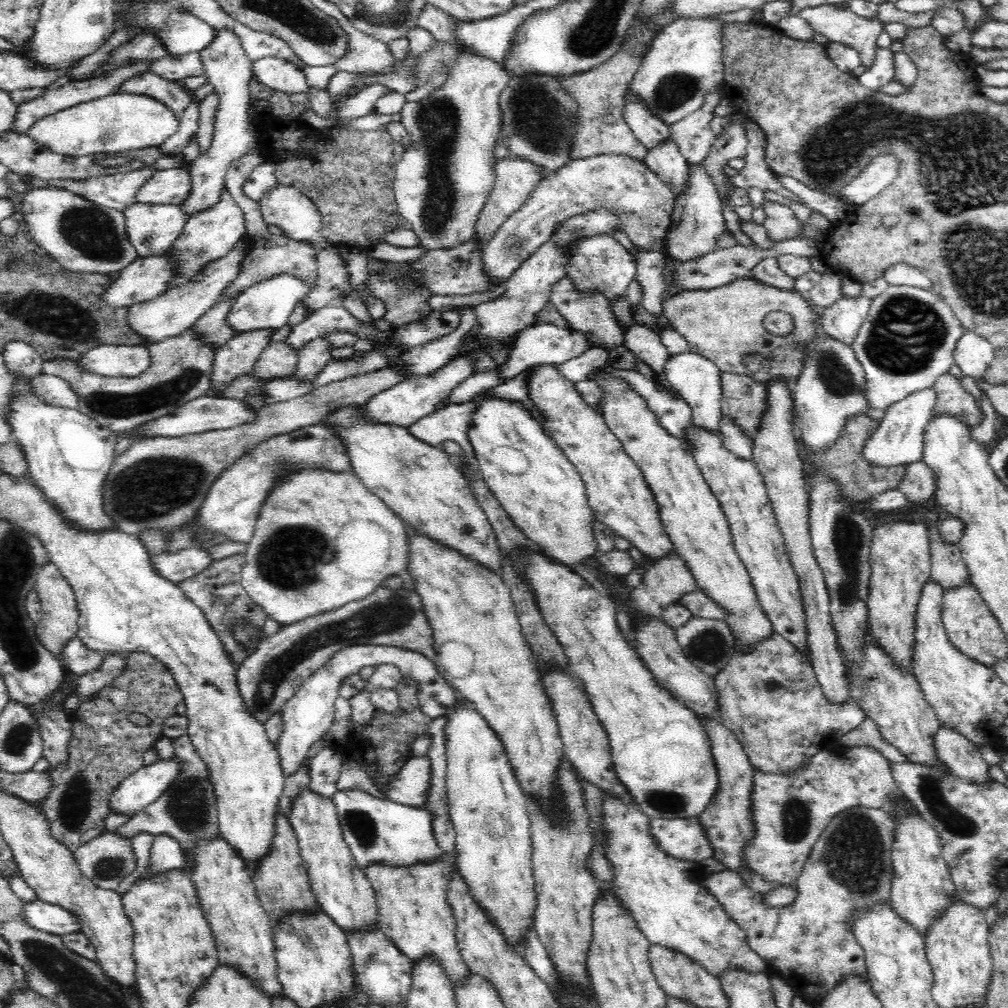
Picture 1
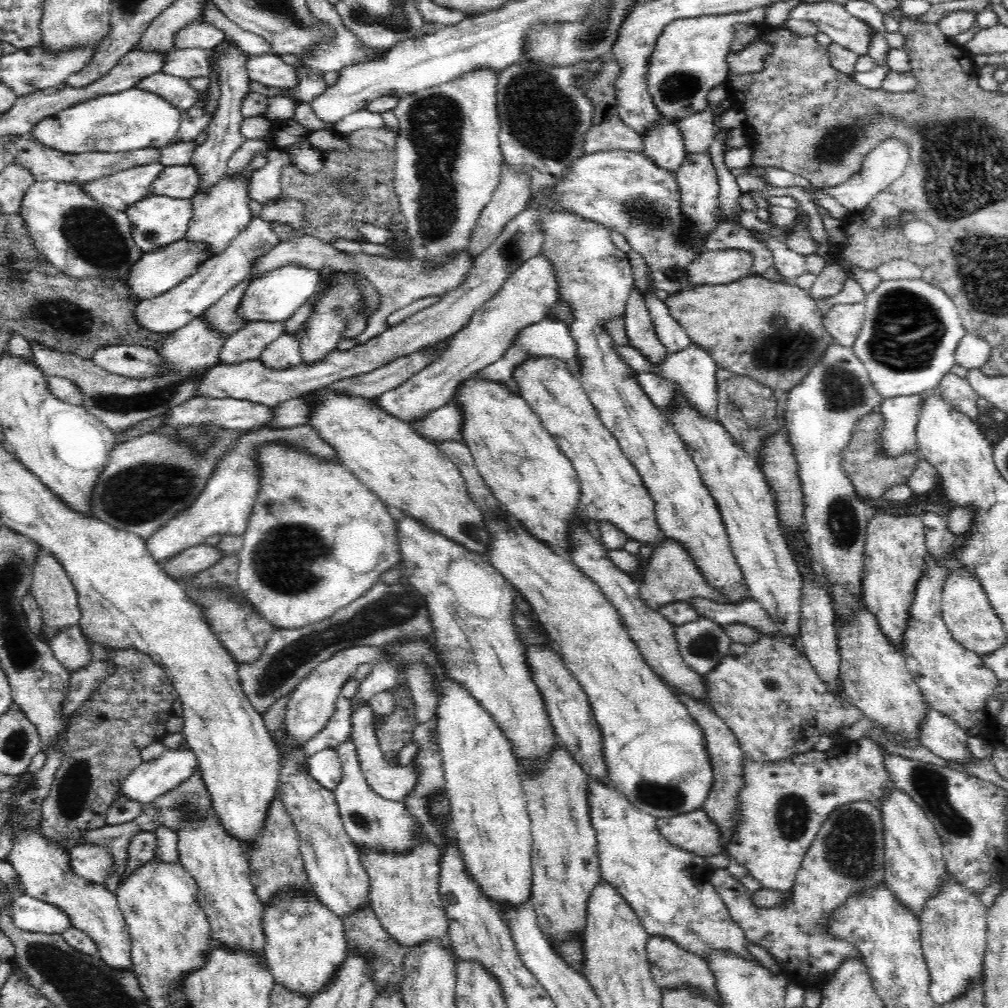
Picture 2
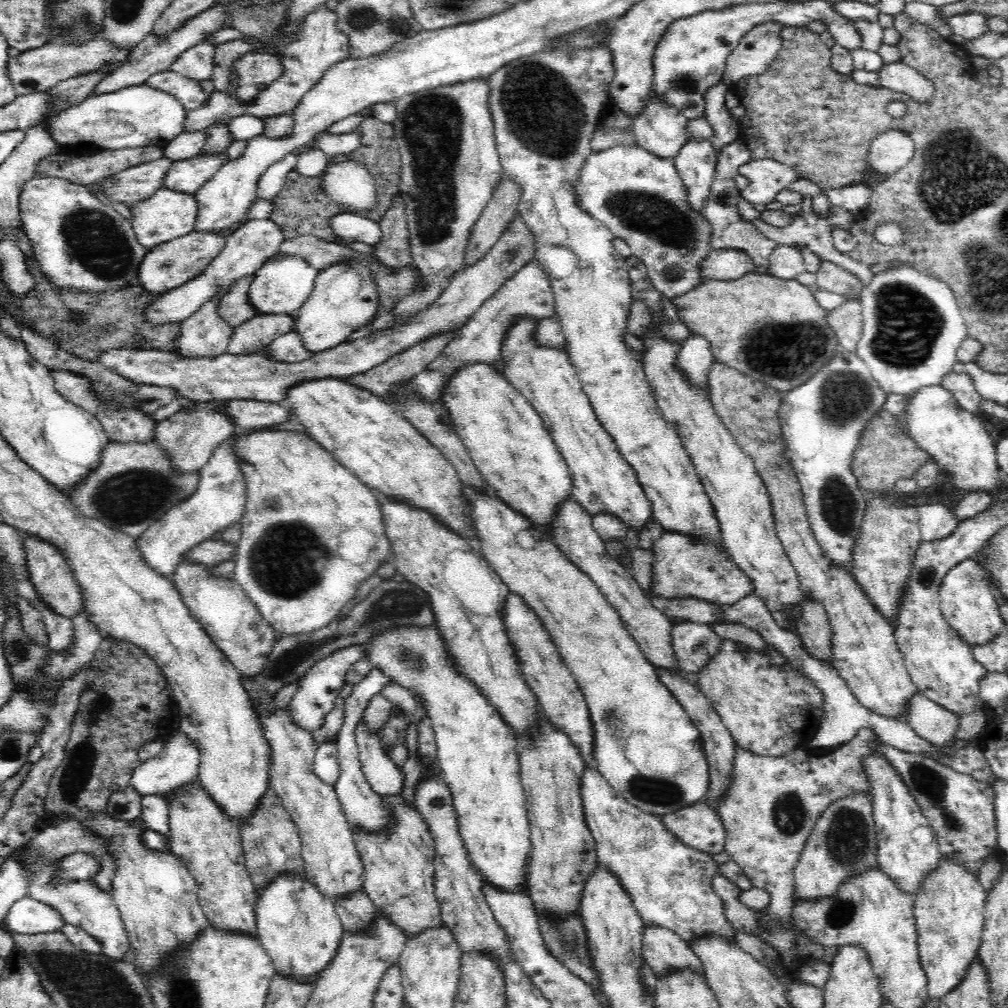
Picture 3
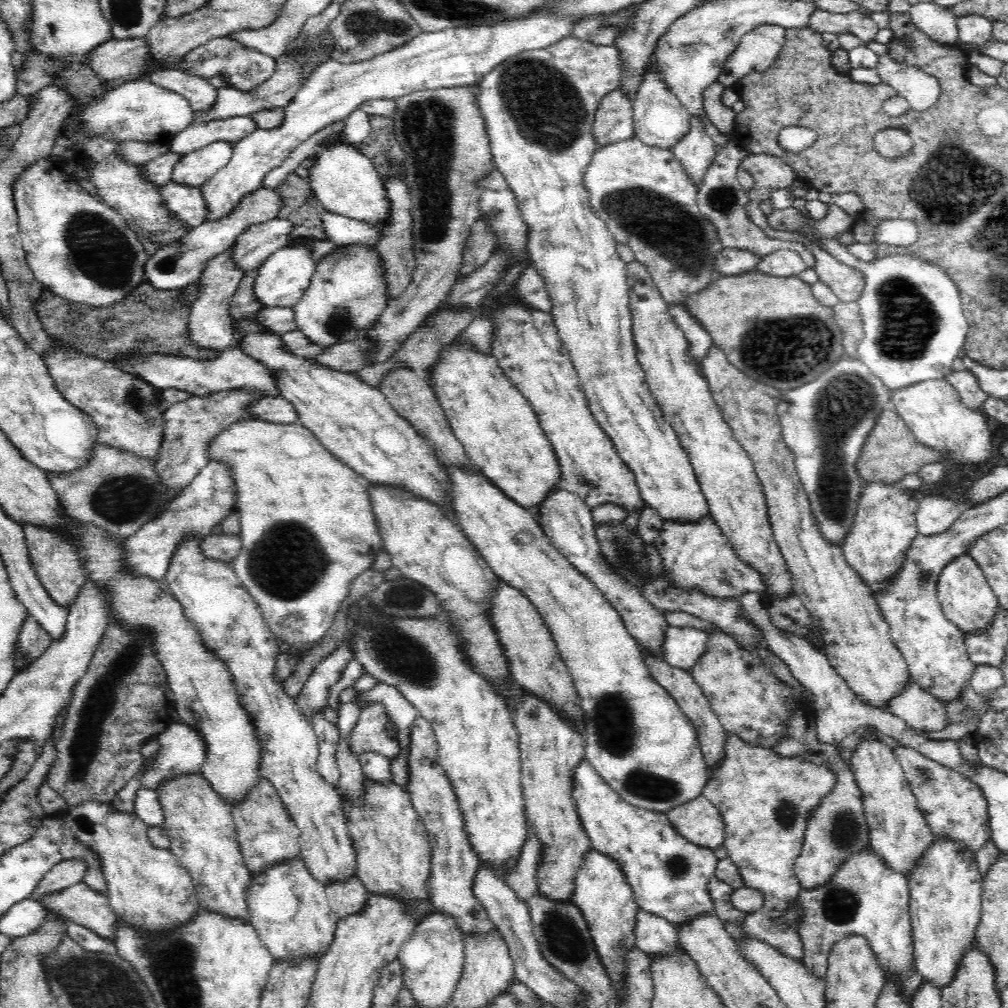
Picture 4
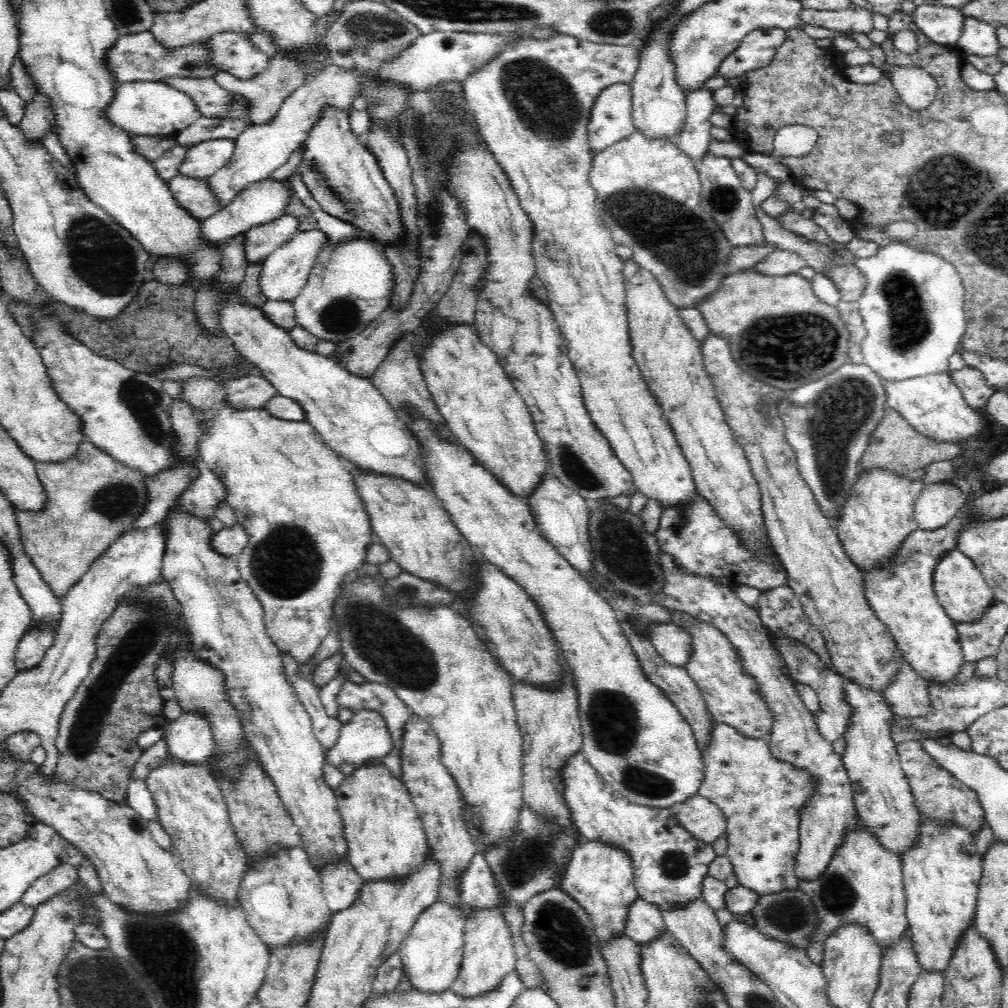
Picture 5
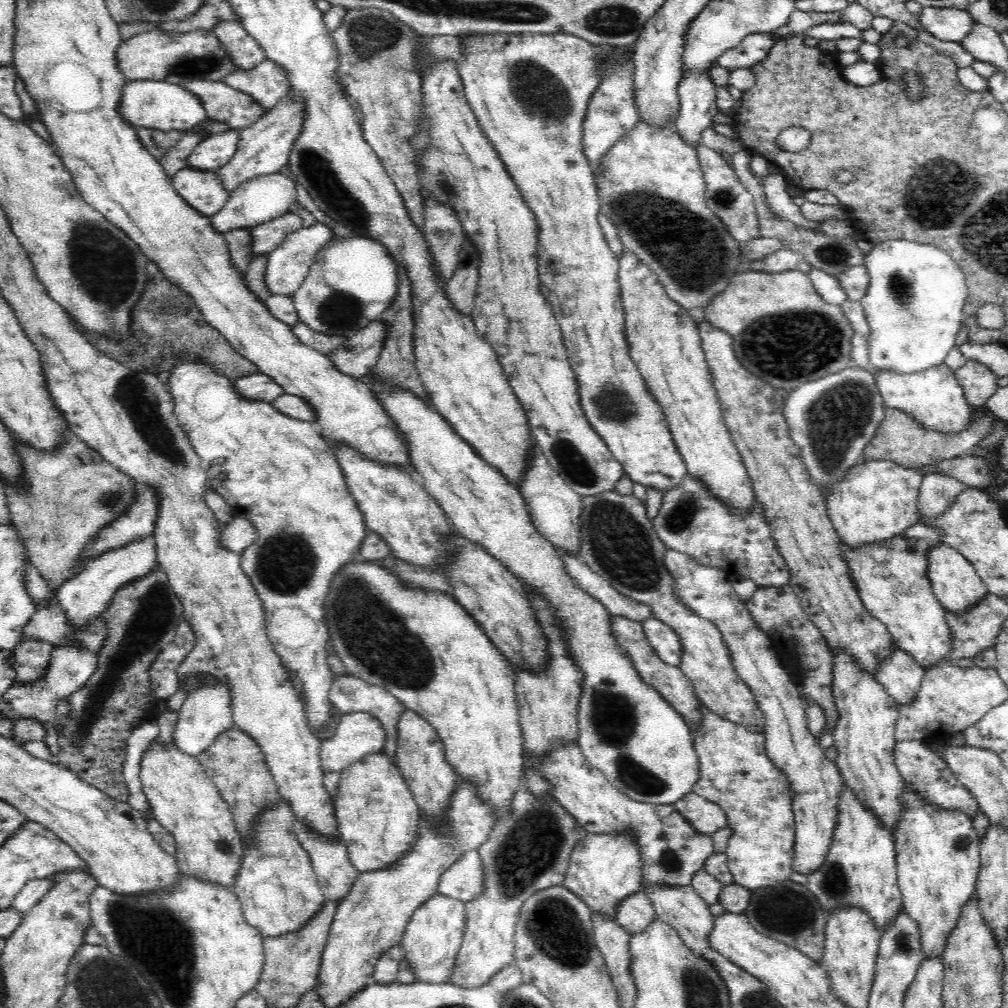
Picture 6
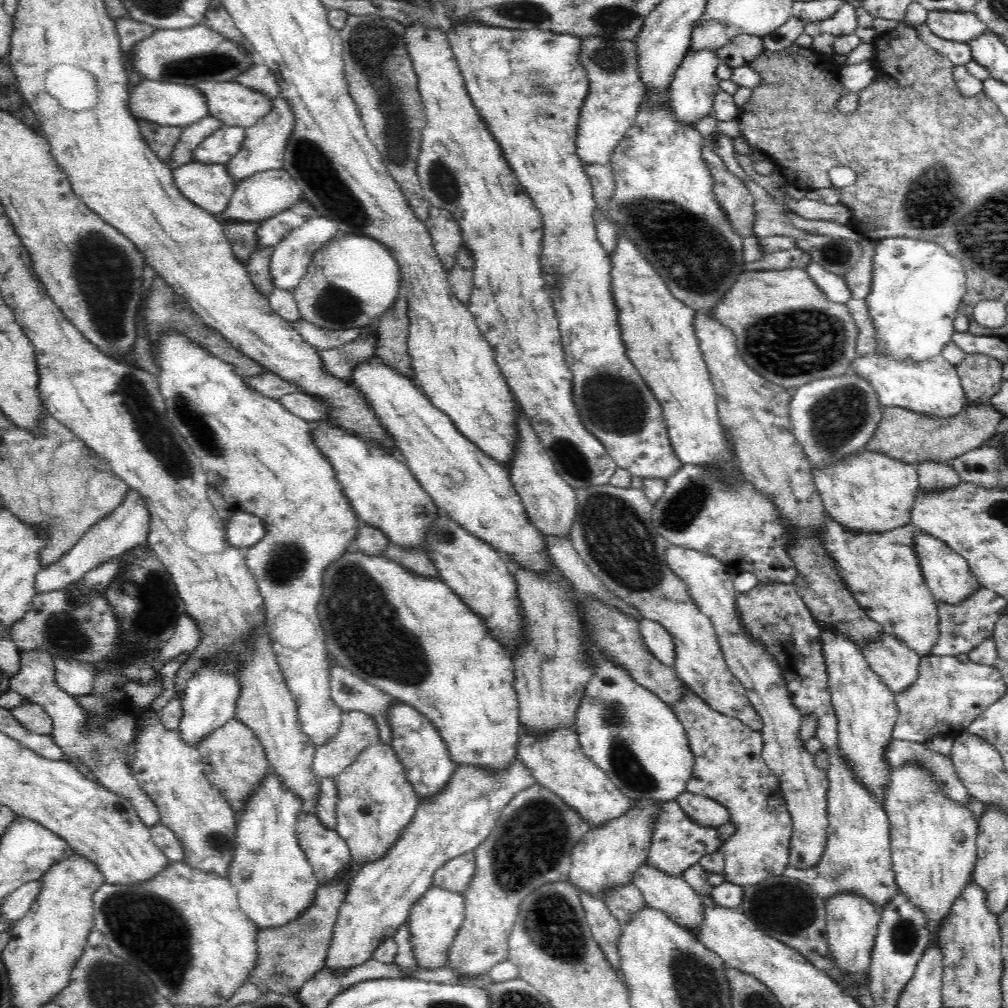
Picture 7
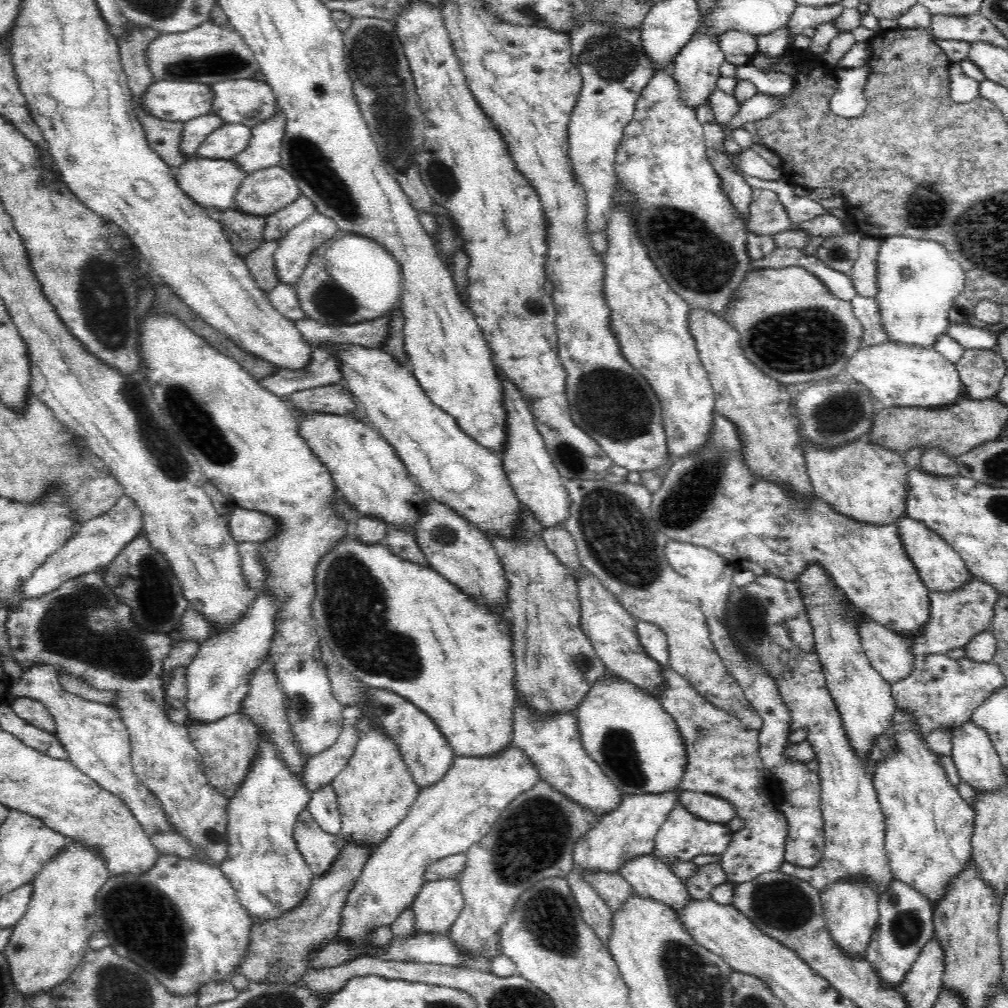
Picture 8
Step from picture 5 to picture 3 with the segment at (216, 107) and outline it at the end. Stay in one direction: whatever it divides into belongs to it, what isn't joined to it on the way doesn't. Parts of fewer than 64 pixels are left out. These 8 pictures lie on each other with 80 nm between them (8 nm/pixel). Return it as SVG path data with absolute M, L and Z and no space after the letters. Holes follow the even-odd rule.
M171 70L153 74L146 79L145 83L150 88L170 94L171 97L180 102L186 111L201 107L210 98L197 84L196 80Z

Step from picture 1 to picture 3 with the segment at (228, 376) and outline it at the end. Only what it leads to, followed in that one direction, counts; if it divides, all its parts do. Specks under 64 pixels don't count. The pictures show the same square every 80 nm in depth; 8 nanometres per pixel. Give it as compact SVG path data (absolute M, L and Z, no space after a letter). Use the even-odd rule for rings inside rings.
M256 314L248 322L233 329L225 353L231 356L258 354L260 350L265 350L275 338L293 330L294 322L291 316Z

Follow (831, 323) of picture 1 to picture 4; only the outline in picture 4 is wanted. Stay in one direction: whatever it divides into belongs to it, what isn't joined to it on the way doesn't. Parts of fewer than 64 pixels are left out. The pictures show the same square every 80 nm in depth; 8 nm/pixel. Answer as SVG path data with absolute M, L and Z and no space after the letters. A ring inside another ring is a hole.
M856 303L836 305L833 308L833 319L841 332L844 354L857 358L859 342L865 335L859 305Z

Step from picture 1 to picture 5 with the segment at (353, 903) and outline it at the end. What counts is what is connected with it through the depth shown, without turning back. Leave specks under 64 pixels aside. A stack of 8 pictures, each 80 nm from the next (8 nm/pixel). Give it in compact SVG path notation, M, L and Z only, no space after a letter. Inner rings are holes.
M169 513L166 519L169 522L169 537L162 579L168 583L181 606L180 616L189 627L195 654L212 662L226 674L231 703L240 711L249 746L254 750L260 768L275 784L283 805L299 828L301 846L311 868L320 873L324 866L349 862L350 849L344 836L344 821L338 808L337 794L323 777L322 769L326 762L324 749L313 733L311 716L285 676L282 652L268 635L262 605L241 579L237 557L223 557L210 548L210 537L214 532L208 522L179 513Z

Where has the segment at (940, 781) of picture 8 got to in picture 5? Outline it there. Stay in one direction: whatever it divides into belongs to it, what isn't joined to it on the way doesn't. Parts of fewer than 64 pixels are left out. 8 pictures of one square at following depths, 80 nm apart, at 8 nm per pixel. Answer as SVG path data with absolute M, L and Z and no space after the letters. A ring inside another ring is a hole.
M922 816L921 840L916 848L906 852L901 867L909 934L918 968L943 975L976 918L983 872L976 840L961 828L942 826Z

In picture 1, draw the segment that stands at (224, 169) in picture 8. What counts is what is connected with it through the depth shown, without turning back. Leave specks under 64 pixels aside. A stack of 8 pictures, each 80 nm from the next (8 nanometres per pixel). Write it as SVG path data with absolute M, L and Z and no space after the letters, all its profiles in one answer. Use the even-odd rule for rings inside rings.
M135 203L123 214L126 236L138 258L165 256L188 220L175 205Z

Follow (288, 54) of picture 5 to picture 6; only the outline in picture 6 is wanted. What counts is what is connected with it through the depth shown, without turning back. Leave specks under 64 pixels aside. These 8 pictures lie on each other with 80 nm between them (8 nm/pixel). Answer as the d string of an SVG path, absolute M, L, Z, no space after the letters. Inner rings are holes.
M268 58L248 72L236 69L222 77L221 81L254 100L264 110L262 117L292 91L288 69Z

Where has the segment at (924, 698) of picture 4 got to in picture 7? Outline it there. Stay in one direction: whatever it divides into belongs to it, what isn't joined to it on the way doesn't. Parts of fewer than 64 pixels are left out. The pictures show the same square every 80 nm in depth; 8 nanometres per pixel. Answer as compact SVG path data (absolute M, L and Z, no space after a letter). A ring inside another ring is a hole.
M887 633L868 646L864 656L869 667L895 696L909 692L920 677L921 659Z

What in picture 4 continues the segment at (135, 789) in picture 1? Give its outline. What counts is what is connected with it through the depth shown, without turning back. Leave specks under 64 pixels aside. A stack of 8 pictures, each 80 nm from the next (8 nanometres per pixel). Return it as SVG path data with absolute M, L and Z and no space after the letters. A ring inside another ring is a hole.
M173 722L168 729L157 737L157 740L160 744L158 756L150 766L146 766L142 770L141 788L156 791L168 780L176 780L180 776L195 775L201 772L202 764L206 760L206 747L202 737L193 728L187 728L183 722Z

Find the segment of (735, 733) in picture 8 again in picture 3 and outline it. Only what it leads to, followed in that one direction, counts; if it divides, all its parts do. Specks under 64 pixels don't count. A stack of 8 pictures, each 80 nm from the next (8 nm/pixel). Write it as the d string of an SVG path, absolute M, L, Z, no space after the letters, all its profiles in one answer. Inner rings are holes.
M861 728L852 740L833 750L799 748L779 758L756 757L737 748L734 784L718 808L726 829L725 852L742 868L752 886L771 895L766 919L778 919L778 926L768 926L758 935L778 952L780 962L791 972L800 968L789 926L796 898L794 870L822 814L834 802L856 794L868 795L872 790L865 764L875 756L872 744L878 737L874 730Z

